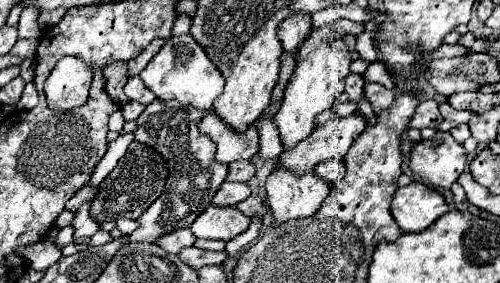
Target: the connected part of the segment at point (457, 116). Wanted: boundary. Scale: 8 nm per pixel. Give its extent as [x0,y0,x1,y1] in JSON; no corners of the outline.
[437,103,471,131]

